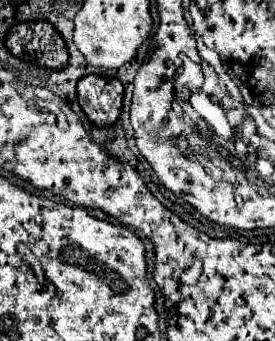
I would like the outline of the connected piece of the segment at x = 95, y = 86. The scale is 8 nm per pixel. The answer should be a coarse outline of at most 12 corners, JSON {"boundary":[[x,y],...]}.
{"boundary":[[87,75],[77,101],[91,123],[109,127],[121,113],[123,85]]}

